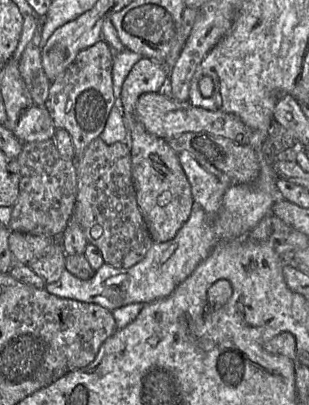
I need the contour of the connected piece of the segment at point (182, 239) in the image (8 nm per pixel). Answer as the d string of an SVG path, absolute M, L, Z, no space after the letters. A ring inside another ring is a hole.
M264 159L257 179L251 184L231 185L215 215L209 215L194 203L187 221L173 239L153 243L142 260L128 268L116 268L107 263L99 267L92 278L80 279L66 269L60 278L42 289L60 298L98 304L110 311L122 306L150 302L169 296L220 243L244 235L271 213L272 205L283 199L277 188L279 178L272 166L273 159Z

